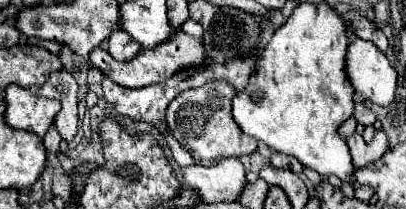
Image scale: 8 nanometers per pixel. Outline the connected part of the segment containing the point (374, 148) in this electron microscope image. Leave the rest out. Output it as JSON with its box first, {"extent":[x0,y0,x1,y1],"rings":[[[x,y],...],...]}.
{"extent":[346,129,388,167],"rings":[[[382,129],[376,131],[374,139],[370,143],[366,143],[362,139],[360,133],[354,133],[346,139],[348,147],[350,147],[350,155],[352,155],[352,163],[354,167],[366,167],[370,163],[374,163],[376,159],[380,159],[386,149],[388,149],[388,139],[386,139],[386,133]]]}

